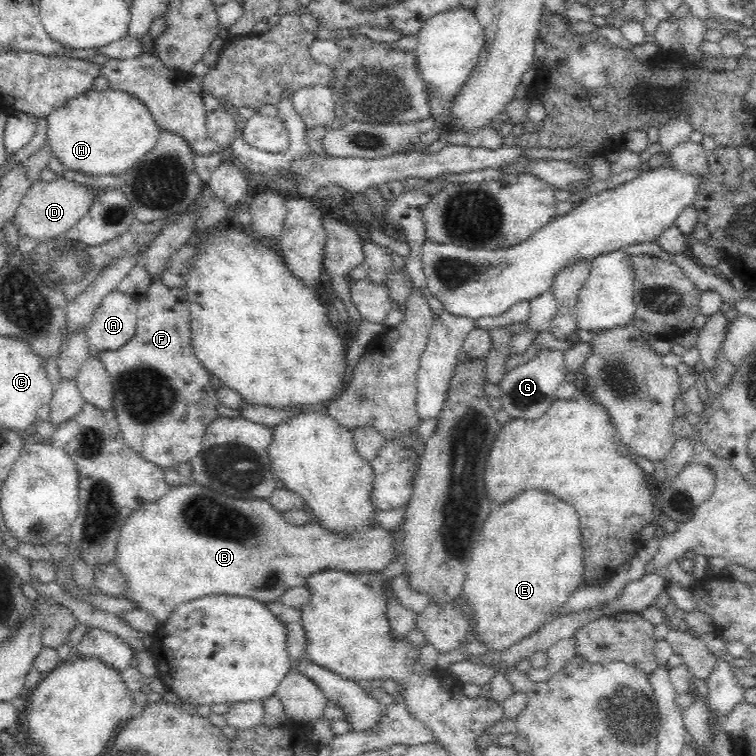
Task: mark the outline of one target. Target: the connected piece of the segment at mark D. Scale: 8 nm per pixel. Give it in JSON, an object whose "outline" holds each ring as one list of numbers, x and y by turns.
{"outline":[[60,176,52,182,35,181,15,213,19,234,41,242,65,236,92,210,94,202,98,202,100,196,108,189,92,185,84,186,75,181,69,182]]}

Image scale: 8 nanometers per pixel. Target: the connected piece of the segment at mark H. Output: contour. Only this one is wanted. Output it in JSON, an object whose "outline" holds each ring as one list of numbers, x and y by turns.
{"outline":[[107,89,90,90,68,101,62,108,47,116,46,143,67,170,88,177,114,175,122,177,158,142,160,127,138,97]]}

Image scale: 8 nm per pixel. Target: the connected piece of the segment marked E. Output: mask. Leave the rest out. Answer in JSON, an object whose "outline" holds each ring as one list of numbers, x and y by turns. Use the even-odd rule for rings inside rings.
{"outline":[[529,490,519,494,513,501,506,504,493,507,490,516,486,519,484,526,480,531,480,538,474,547,472,558,467,564,466,578,461,592,461,598,466,602,472,612,472,618,475,620,476,627,474,627,474,638,481,642,487,648,488,654,504,654,511,646,518,644,521,640,532,636,534,632,545,627,552,619,566,614,568,611,568,598,585,584,584,578,584,559,583,548,581,545,581,534,578,522,578,515,572,506,568,503,558,500,556,496,544,491]]}

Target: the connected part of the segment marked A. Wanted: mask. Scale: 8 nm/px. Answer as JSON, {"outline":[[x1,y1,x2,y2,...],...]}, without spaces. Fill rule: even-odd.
{"outline":[[120,291,107,294,85,327,89,346,94,352,118,350,134,335,137,328,138,303]]}

